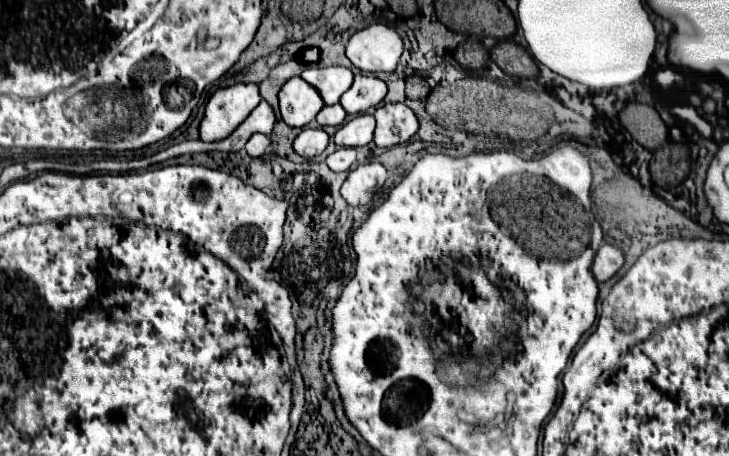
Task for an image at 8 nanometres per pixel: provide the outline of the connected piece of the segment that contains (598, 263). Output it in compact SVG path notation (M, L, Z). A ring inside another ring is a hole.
M605 243L597 255L595 255L595 261L593 261L593 273L595 273L595 279L599 283L603 281L609 281L625 263L625 255L623 251L617 247L617 245L609 245Z

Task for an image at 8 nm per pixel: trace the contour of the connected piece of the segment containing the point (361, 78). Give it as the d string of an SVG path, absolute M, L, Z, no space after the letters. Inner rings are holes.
M357 73L353 85L341 95L341 105L349 115L365 113L371 107L379 105L387 93L387 85L375 75Z

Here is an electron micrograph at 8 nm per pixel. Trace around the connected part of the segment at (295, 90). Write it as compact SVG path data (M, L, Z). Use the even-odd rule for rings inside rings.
M291 77L279 91L281 119L289 127L305 127L323 107L323 99L301 77Z

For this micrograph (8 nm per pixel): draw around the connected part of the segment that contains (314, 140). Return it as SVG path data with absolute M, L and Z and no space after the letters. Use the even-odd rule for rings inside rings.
M303 129L293 141L293 151L303 159L311 159L323 153L327 143L329 135L323 129Z

